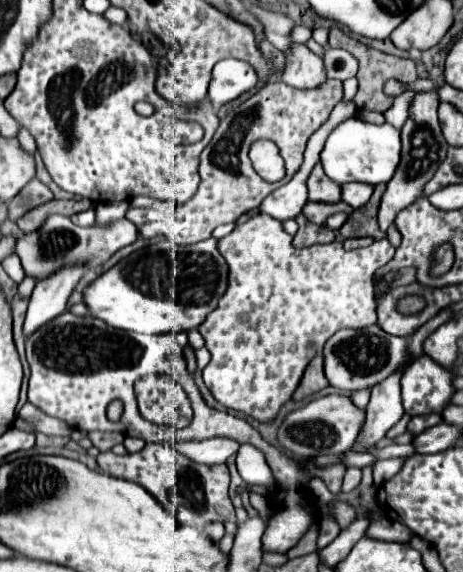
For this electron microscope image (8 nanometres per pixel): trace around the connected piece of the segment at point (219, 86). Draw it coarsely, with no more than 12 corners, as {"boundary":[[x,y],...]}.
{"boundary":[[222,59],[212,71],[214,109],[256,87],[246,61]]}

